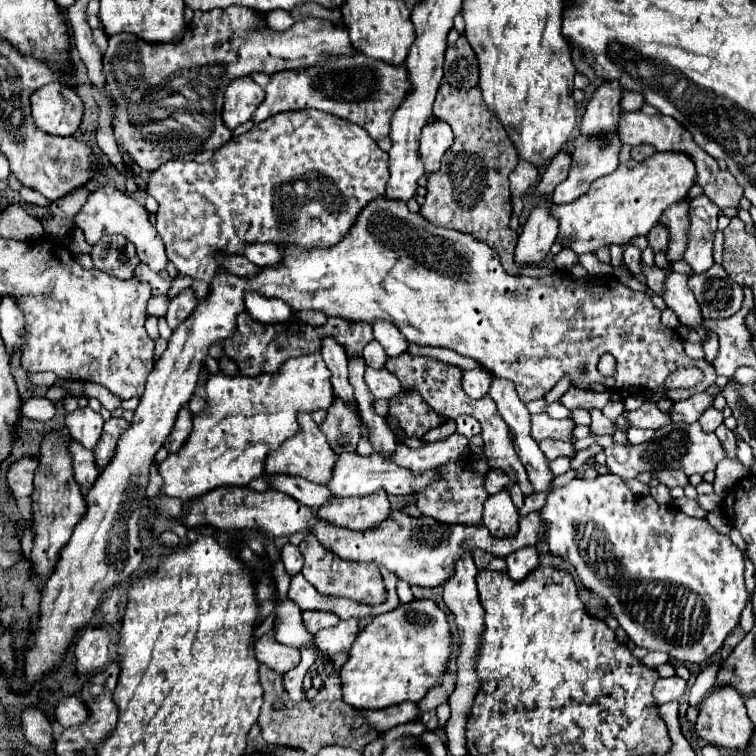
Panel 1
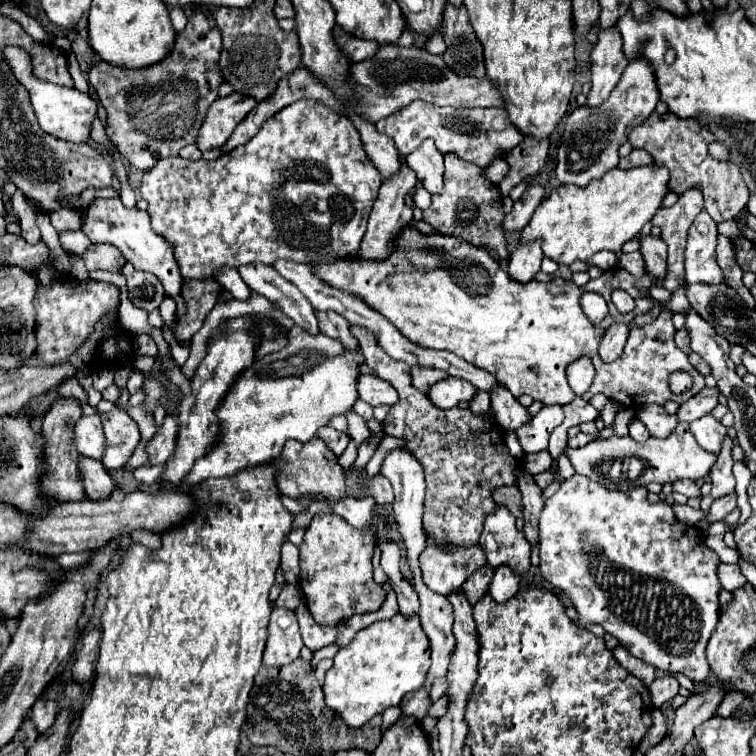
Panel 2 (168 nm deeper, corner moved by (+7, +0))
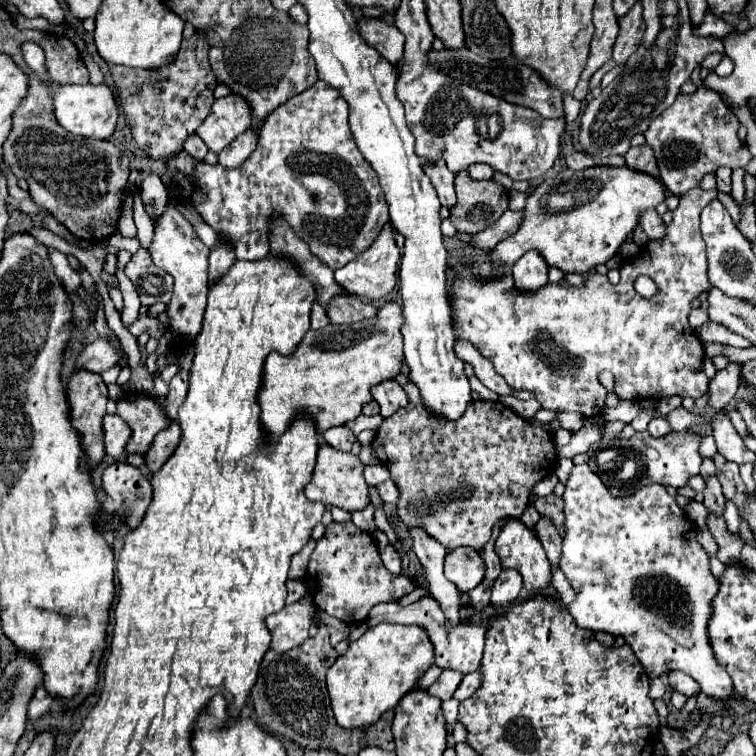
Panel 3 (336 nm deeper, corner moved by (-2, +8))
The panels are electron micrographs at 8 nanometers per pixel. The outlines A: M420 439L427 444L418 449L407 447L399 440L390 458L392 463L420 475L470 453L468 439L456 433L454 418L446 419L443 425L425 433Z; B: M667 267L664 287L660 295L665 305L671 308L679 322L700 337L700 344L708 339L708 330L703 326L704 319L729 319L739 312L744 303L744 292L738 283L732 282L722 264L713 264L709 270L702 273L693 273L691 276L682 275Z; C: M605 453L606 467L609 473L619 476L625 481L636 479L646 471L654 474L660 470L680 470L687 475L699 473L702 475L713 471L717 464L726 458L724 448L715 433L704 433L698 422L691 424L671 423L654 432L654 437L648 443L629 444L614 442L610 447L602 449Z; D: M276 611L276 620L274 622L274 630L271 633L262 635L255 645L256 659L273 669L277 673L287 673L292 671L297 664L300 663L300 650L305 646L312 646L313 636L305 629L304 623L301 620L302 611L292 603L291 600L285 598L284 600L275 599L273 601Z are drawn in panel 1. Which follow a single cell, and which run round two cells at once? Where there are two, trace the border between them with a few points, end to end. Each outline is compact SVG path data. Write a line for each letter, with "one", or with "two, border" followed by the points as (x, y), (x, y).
A: two, border (455, 433), (453, 432), (439, 440), (427, 442)
B: two, border (688, 277), (688, 288), (694, 294), (694, 298), (704, 318)
C: one
D: two, border (273, 631), (274, 636), (278, 640), (299, 650)

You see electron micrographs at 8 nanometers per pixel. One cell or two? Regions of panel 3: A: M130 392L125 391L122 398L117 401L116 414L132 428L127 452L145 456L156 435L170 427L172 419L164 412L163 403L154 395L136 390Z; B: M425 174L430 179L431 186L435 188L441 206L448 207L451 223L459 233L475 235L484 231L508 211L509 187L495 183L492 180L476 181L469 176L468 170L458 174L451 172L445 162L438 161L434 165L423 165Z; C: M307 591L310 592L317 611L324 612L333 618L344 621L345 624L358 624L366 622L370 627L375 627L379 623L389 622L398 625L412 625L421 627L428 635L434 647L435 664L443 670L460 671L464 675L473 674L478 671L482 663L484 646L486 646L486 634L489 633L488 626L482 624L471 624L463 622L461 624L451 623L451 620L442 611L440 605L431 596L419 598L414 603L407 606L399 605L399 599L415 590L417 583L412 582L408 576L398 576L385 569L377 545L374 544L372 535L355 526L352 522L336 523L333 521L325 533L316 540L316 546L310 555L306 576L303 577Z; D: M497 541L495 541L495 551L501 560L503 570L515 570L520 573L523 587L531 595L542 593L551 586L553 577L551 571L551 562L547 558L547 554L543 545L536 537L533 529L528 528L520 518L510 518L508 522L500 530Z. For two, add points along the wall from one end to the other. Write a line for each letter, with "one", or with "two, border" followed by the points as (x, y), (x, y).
A: one
B: two, border (456, 174), (453, 179), (456, 196), (453, 210)
C: two, border (397, 602), (389, 601), (376, 605), (369, 612), (366, 621)
D: one

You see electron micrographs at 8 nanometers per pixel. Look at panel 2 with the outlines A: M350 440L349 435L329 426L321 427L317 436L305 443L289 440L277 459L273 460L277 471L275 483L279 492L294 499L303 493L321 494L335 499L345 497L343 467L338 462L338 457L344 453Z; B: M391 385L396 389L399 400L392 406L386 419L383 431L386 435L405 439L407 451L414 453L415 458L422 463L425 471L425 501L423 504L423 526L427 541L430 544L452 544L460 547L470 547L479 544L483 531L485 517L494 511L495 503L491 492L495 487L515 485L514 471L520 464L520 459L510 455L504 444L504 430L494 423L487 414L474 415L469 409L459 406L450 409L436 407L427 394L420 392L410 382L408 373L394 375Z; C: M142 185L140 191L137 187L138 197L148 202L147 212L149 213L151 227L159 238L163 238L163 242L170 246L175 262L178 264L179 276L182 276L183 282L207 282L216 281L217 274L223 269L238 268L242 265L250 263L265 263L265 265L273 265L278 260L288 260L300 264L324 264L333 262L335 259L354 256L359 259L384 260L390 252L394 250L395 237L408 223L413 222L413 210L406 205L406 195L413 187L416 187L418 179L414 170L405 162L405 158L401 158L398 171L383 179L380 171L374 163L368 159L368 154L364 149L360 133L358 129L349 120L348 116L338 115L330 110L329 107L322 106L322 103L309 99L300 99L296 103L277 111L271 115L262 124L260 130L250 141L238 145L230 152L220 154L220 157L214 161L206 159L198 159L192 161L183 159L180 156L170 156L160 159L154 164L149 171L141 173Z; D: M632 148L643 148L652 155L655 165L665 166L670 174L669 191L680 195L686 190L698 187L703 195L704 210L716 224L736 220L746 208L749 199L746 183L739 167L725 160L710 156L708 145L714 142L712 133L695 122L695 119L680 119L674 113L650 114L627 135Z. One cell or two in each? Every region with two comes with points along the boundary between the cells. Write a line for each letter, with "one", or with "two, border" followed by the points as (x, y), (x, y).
A: two, border (317, 435), (326, 446), (337, 457)
B: one
C: two, border (383, 179), (366, 219), (365, 231), (354, 255)
D: one

